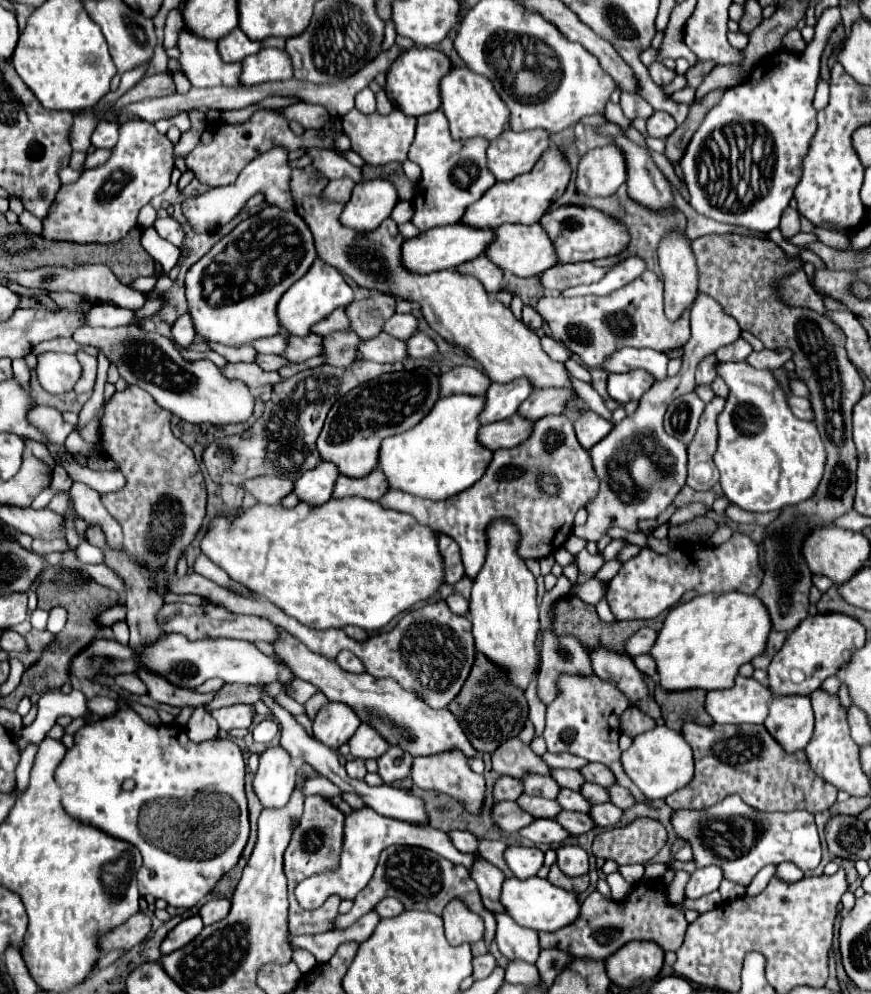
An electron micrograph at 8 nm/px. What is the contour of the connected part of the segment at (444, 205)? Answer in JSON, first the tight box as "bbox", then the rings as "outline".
{"bbox":[409,109,495,231],"outline":[[[441,109],[417,117],[417,133],[415,141],[409,149],[409,159],[417,163],[423,171],[419,187],[423,197],[415,197],[415,215],[413,225],[419,231],[427,231],[441,225],[459,223],[465,207],[475,203],[493,183],[495,177],[487,167],[485,151],[489,141],[483,137],[473,137],[469,141],[455,141],[447,127],[447,117]]]}

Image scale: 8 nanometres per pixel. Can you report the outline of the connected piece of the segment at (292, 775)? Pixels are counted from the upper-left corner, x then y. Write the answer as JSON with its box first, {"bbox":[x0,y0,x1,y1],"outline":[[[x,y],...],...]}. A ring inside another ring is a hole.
{"bbox":[253,747,297,807],"outline":[[[269,747],[259,757],[259,771],[253,779],[253,789],[263,807],[281,807],[289,801],[297,783],[297,767],[291,755],[281,747]]]}

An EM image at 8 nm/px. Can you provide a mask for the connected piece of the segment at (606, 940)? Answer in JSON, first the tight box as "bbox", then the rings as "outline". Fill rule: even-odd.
{"bbox":[539,879,687,961],"outline":[[[651,879],[637,883],[623,901],[615,901],[601,895],[599,891],[593,891],[583,901],[581,917],[573,925],[567,925],[557,933],[539,933],[539,943],[541,947],[561,945],[561,949],[569,949],[569,953],[573,953],[575,957],[599,961],[607,959],[619,947],[637,939],[655,941],[663,951],[677,951],[683,943],[685,931],[687,919],[683,907],[669,901],[667,885],[661,879]]]}

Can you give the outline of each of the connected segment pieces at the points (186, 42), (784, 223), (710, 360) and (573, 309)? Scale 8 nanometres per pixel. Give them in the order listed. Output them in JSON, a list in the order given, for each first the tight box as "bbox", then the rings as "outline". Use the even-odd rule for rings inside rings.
[{"bbox":[179,29,241,87],"outline":[[[185,29],[179,35],[179,49],[181,57],[179,63],[183,67],[183,73],[191,81],[193,87],[211,87],[211,85],[225,85],[225,87],[241,87],[241,63],[225,63],[219,55],[217,41],[201,41],[201,37],[193,37],[191,33],[185,33]]]},{"bbox":[779,207,801,239],"outline":[[[793,207],[785,209],[779,229],[781,229],[785,239],[791,239],[793,235],[797,235],[801,231],[801,215],[797,213],[797,209],[793,209]]]},{"bbox":[695,353,717,385],"outline":[[[715,353],[713,355],[707,355],[699,365],[697,365],[697,375],[695,375],[695,381],[697,385],[711,385],[713,379],[715,379],[715,365],[717,365],[717,357]]]},{"bbox":[535,271,689,367],"outline":[[[645,271],[637,281],[609,293],[587,297],[541,297],[535,309],[549,323],[553,339],[561,341],[571,353],[575,353],[583,365],[601,367],[615,351],[623,347],[649,347],[655,351],[681,349],[689,337],[689,309],[675,321],[665,317],[663,279],[653,271]]]}]

